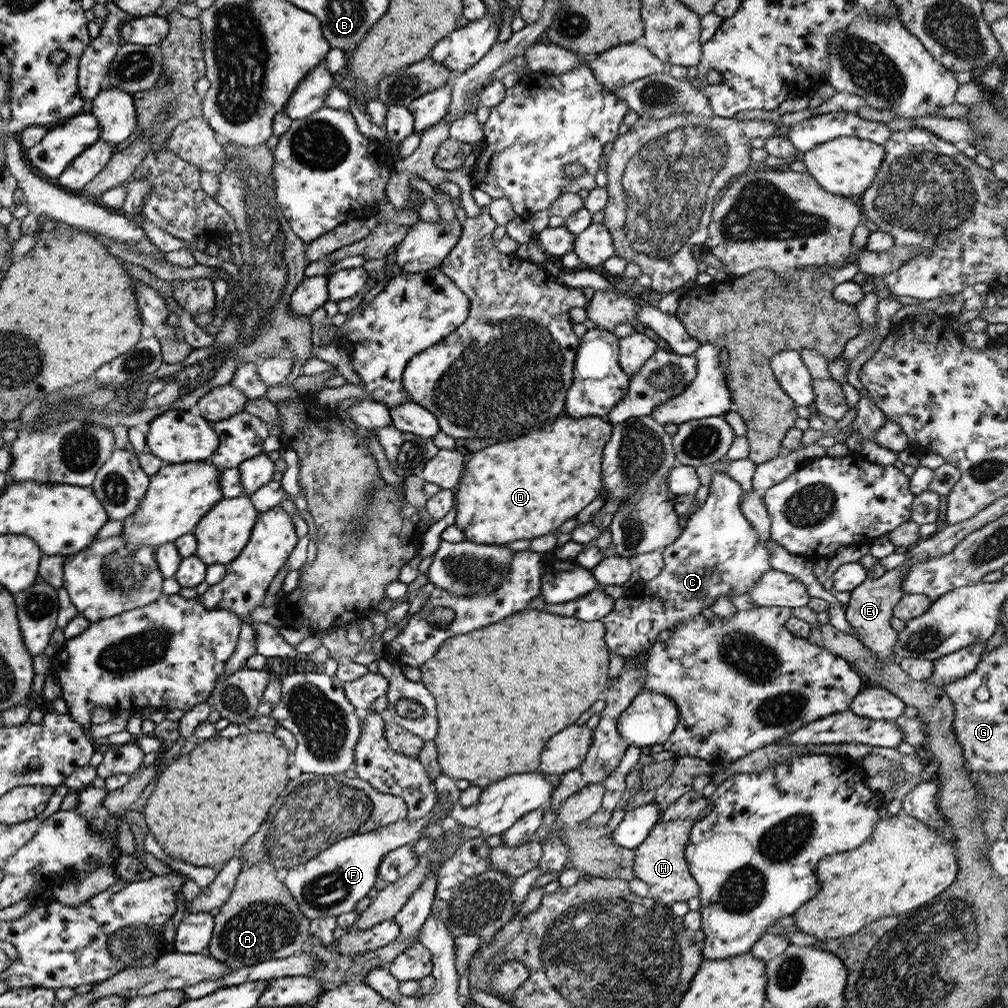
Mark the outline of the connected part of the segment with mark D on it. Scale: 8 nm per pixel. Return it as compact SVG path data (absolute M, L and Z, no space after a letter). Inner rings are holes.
M565 416L557 419L556 422L551 423L550 426L542 428L542 430L535 430L528 434L517 438L516 440L497 442L488 447L484 447L478 450L470 460L468 460L463 468L462 476L460 477L459 483L457 484L454 491L455 494L455 505L456 505L456 518L455 526L458 527L470 542L476 544L493 544L493 545L507 545L514 540L532 540L539 536L556 531L557 528L570 520L570 518L576 517L578 512L584 510L592 500L599 496L603 485L602 480L602 455L603 448L608 440L611 439L613 425L608 420L600 419L599 417L585 417L574 419L572 417Z

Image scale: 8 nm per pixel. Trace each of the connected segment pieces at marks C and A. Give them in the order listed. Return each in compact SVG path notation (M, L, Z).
M725 472L714 473L709 485L709 496L704 505L692 513L685 523L678 538L662 550L665 560L664 568L651 581L643 582L633 590L627 590L625 595L614 601L612 610L604 615L601 622L605 624L606 646L612 655L632 658L658 641L660 632L678 627L682 621L696 617L704 608L713 606L714 601L721 596L731 600L738 594L746 594L762 575L771 569L771 552L766 541L759 541L757 530L748 522L741 511L742 488L740 483L732 480Z
M267 858L256 865L243 868L231 890L230 899L224 906L220 906L220 912L213 916L215 922L213 935L205 953L225 966L229 966L231 970L240 970L270 959L296 956L303 952L306 943L310 942L309 926L311 920L300 912L298 904L294 901L294 897L286 885L276 879L277 870L278 868L272 866Z

